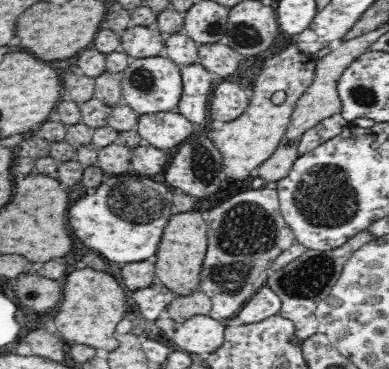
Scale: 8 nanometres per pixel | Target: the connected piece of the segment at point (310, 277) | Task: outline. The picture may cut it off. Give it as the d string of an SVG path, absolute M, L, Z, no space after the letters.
M367 231L358 233L347 239L345 244L333 250L306 249L299 258L291 260L277 269L267 272L265 286L269 287L281 299L280 315L293 321L296 331L294 338L304 341L319 332L319 322L316 315L318 301L324 298L332 286L339 280L343 265L358 248L369 242L371 234Z

